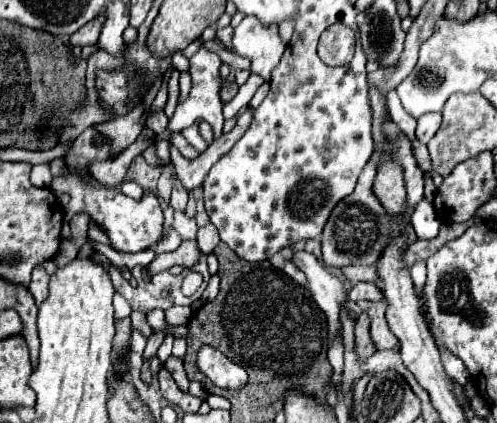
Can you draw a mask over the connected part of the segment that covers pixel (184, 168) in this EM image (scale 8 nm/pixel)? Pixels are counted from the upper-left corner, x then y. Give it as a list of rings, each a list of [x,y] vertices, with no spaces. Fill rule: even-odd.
[[[247,109],[243,115],[239,115],[237,125],[235,125],[229,133],[217,137],[217,139],[215,139],[197,159],[193,159],[193,161],[185,159],[185,157],[171,145],[171,161],[175,163],[177,179],[183,183],[183,187],[185,187],[187,191],[193,191],[193,189],[201,187],[207,171],[243,137],[243,133],[245,133],[247,127],[251,125],[251,121],[253,121],[253,109]]]

